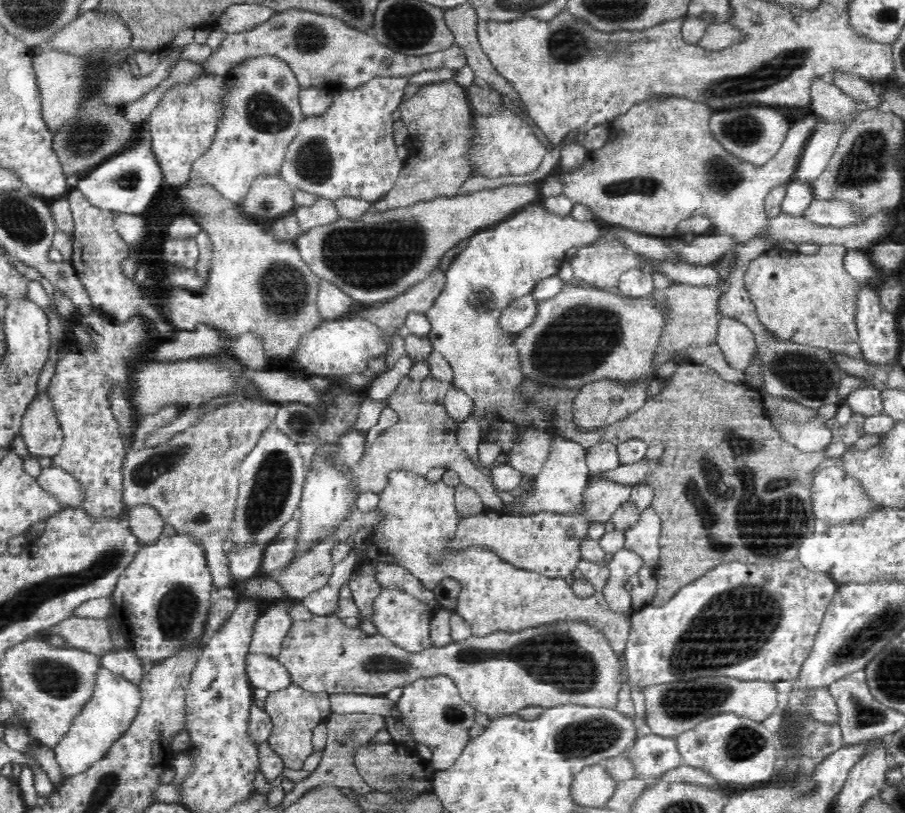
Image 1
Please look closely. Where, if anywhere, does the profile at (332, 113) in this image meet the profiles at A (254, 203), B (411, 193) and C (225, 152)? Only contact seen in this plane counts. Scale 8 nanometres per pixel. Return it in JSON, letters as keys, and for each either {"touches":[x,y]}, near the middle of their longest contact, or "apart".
{"A":{"touches":[285,181]},"B":{"touches":[393,184]},"C":{"touches":[289,143]}}

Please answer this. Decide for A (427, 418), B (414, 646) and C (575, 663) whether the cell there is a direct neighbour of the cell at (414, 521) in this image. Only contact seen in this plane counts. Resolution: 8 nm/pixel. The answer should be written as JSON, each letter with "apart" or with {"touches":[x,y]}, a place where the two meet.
{"A":{"touches":[399,471]},"B":{"touches":[373,602]},"C":{"touches":[553,625]}}

